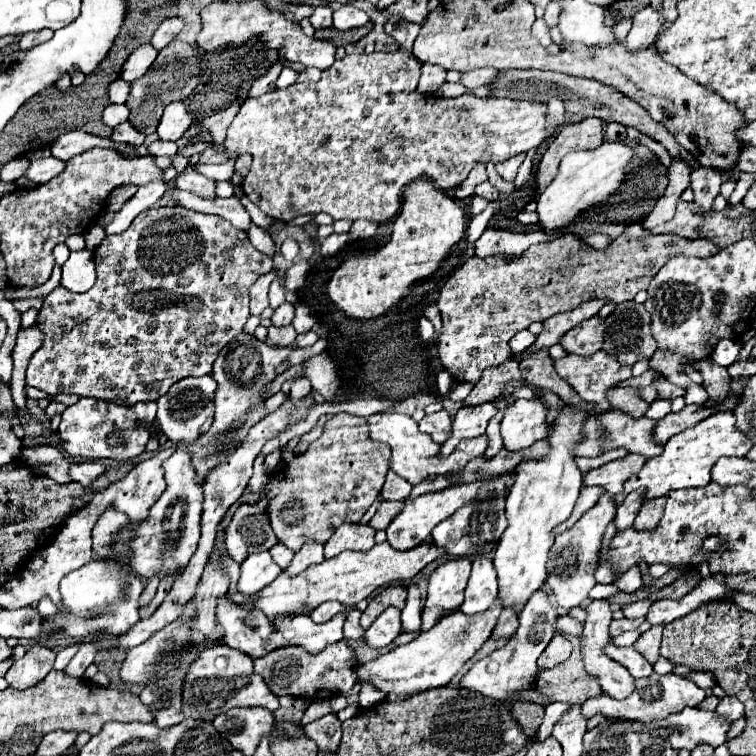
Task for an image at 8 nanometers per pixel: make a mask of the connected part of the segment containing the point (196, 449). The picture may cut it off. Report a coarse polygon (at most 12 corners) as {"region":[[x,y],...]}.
{"region":[[247,332],[219,352],[213,426],[189,450],[197,476],[233,452],[265,416],[261,388],[283,360],[325,352],[273,350]]}

